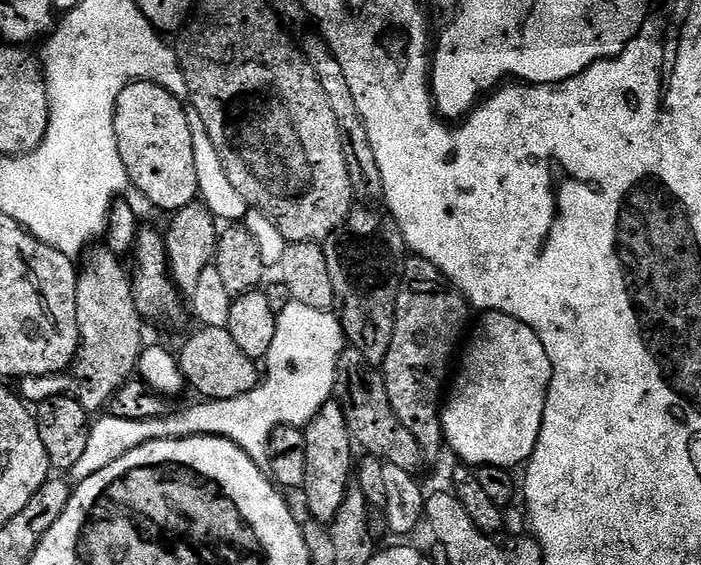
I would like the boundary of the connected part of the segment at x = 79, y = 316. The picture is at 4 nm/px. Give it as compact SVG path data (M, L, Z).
M107 246L96 247L89 247L79 257L76 273L76 325L80 335L80 344L76 348L76 359L74 361L74 373L76 372L74 395L76 401L89 414L96 414L107 409L112 395L127 380L133 379L140 362L140 353L146 347L146 341L144 341L146 321L136 310L129 273L126 268L120 265L123 264L121 257L115 256Z

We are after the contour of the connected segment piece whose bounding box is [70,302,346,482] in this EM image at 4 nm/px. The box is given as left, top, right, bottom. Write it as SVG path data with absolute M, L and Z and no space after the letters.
M288 302L284 309L279 309L274 338L270 342L268 355L262 361L262 379L255 388L238 398L204 400L196 402L200 404L193 408L149 420L101 415L96 418L101 420L91 421L82 454L70 469L71 479L79 482L98 474L98 470L110 466L110 462L146 442L185 440L188 436L221 436L237 444L251 460L267 461L268 436L277 426L309 424L320 407L333 399L337 358L345 347L344 331L335 311L323 312Z

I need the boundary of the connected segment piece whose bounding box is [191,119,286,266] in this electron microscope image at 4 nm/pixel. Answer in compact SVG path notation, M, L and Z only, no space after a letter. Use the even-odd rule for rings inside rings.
M193 119L191 126L194 170L198 174L198 186L200 187L199 199L205 208L211 210L217 221L242 221L243 227L247 228L249 234L254 238L254 242L258 244L258 254L262 258L262 262L266 266L275 266L282 258L286 247L282 234L278 234L278 226L274 226L274 222L270 222L270 218L266 218L261 212L250 211L248 204L242 198L242 194L238 194L238 190L234 190L234 186L230 186L230 178L226 178L226 170L222 170L222 162L218 162L218 154L210 142L210 138L206 134L202 122L198 119ZM246 214L249 216L245 220L240 220Z

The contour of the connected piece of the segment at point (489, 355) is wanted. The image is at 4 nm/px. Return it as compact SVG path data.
M484 312L481 317L481 320L476 324L476 329L474 329L474 324L462 351L459 353L458 364L460 360L460 369L457 372L455 369L454 375L451 377L450 387L446 392L446 399L443 401L440 409L440 425L444 431L444 444L446 448L449 448L460 459L457 461L463 462L468 466L479 466L482 468L498 466L499 468L512 470L515 469L515 464L523 465L527 462L536 449L538 434L542 430L544 403L548 397L548 384L552 381L552 363L550 358L546 358L546 346L542 346L538 334L534 334L534 330L530 330L530 326L526 326L526 322L518 322L518 318L510 318L510 314L502 314L501 312Z

